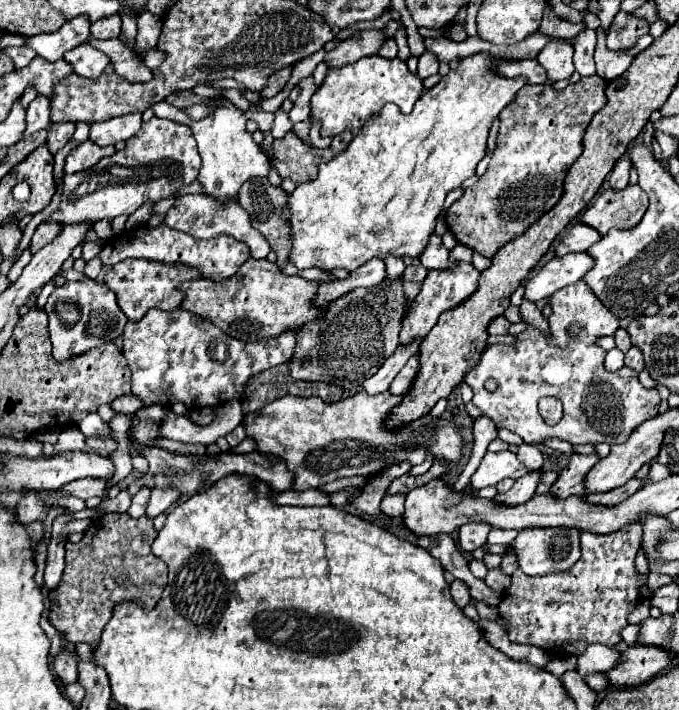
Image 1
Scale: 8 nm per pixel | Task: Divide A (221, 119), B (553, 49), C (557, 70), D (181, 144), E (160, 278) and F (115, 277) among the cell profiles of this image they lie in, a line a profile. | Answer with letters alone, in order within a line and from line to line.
A
B C
D
E F

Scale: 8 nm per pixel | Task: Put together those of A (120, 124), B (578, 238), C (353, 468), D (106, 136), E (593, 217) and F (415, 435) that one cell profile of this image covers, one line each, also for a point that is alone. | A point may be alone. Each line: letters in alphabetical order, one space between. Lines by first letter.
A D
B
C F
E

